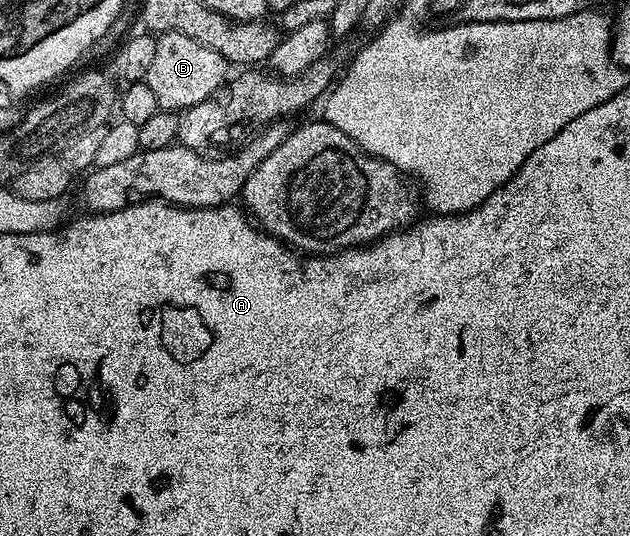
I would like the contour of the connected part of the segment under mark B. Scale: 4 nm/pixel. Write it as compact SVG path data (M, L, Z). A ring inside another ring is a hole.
M177 30L159 35L156 44L153 64L150 65L146 81L150 92L154 92L161 111L189 110L200 102L209 101L215 95L212 93L220 85L221 87L225 85L229 77L230 64L218 52L214 52L214 48L198 40L190 40L190 36ZM224 77L226 77L225 82Z

